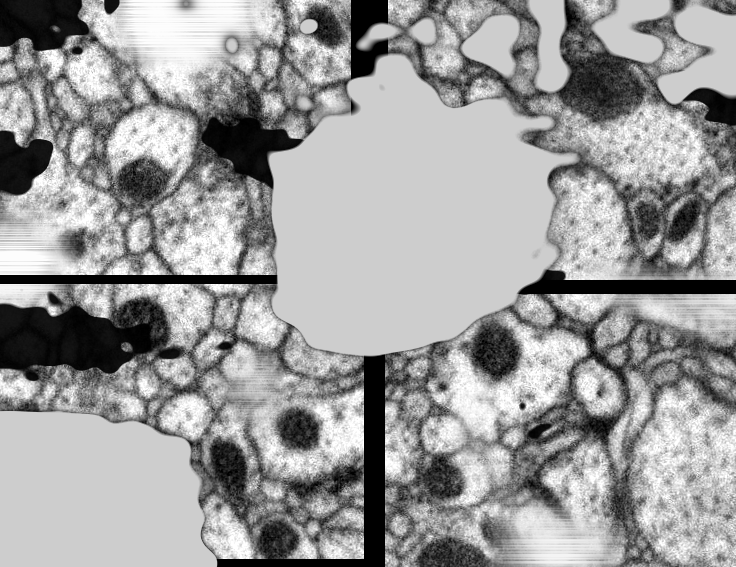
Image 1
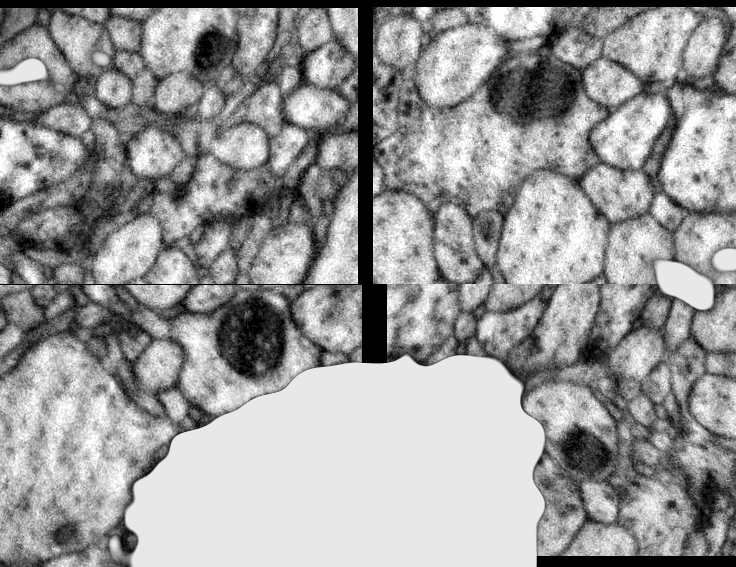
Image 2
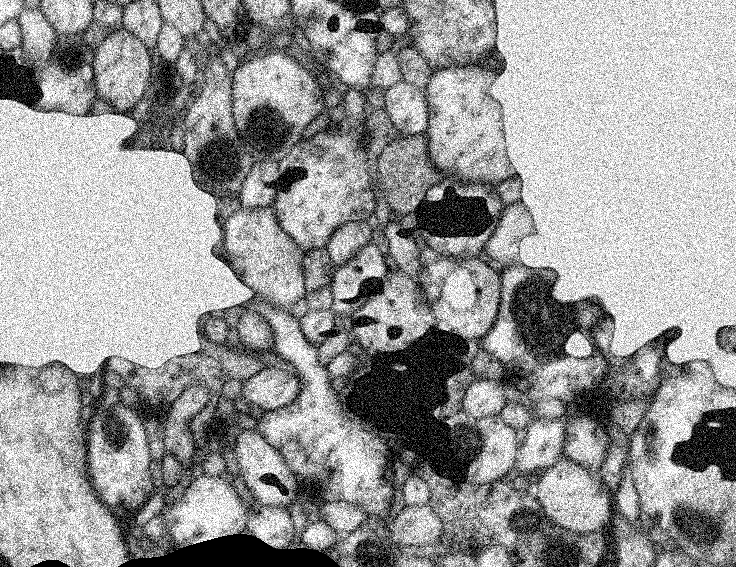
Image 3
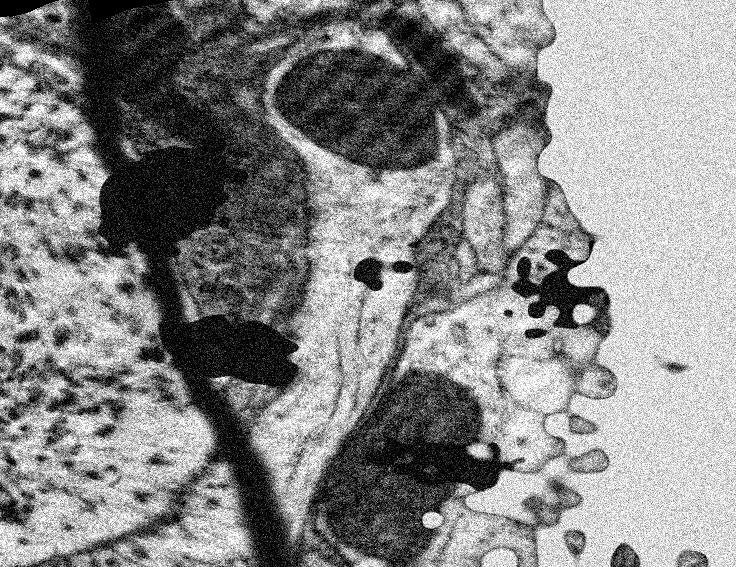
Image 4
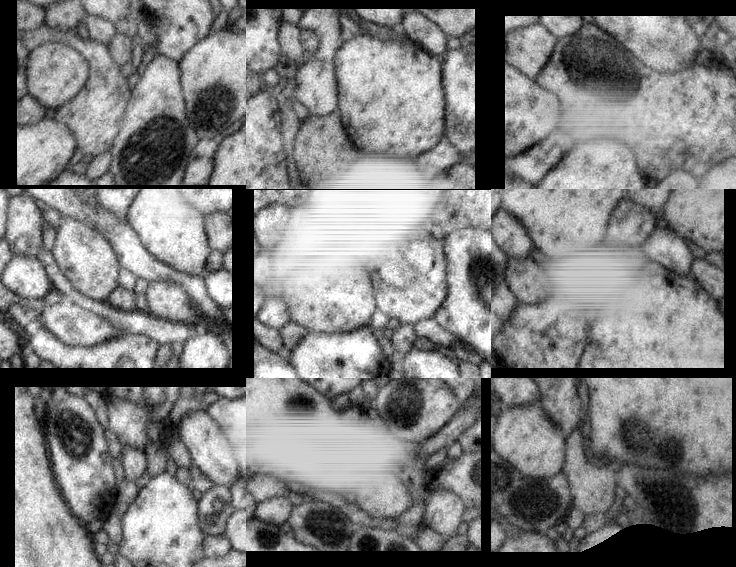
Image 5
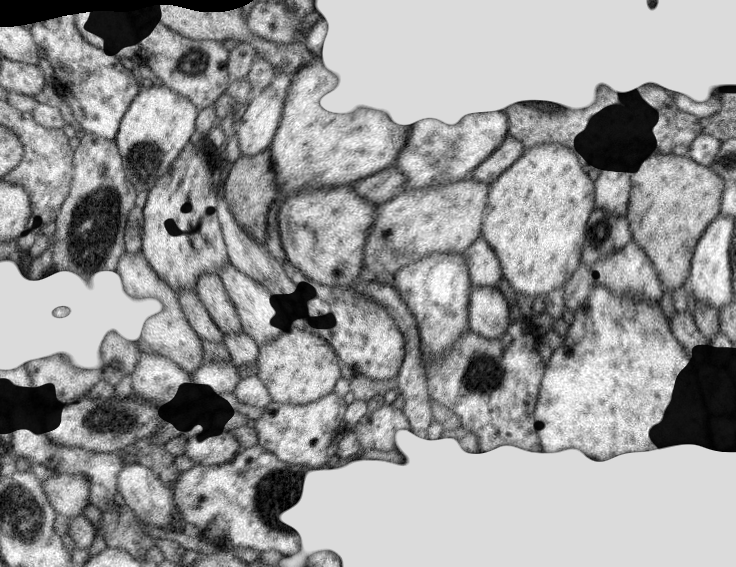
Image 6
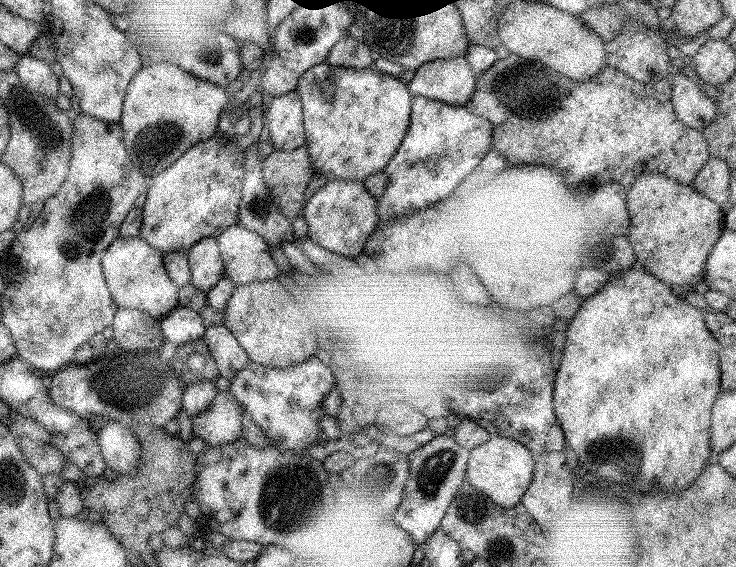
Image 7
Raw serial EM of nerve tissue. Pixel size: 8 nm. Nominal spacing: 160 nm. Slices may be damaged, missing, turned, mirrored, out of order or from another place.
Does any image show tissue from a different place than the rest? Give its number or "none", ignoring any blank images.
4

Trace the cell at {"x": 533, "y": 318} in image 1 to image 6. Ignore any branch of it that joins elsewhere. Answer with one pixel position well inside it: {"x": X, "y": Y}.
{"x": 483, "y": 268}

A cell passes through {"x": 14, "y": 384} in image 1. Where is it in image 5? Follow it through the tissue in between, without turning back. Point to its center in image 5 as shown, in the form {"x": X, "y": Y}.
{"x": 77, "y": 327}

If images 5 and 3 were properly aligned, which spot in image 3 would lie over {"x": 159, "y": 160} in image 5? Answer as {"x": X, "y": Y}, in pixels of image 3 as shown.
{"x": 226, "y": 171}

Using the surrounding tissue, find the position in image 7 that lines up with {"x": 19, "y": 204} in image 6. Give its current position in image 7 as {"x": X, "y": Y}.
{"x": 4, "y": 199}

